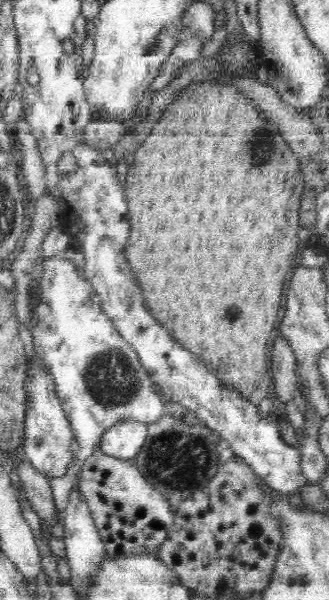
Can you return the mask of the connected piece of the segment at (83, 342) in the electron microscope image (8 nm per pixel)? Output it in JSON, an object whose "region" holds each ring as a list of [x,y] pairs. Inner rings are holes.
{"region":[[[64,256],[46,258],[43,263],[43,275],[40,277],[40,294],[34,305],[38,324],[31,329],[33,345],[40,367],[45,367],[52,375],[53,389],[60,405],[65,411],[71,428],[74,431],[75,445],[73,455],[68,465],[67,473],[62,477],[49,479],[54,506],[56,506],[56,525],[53,526],[51,536],[63,540],[64,513],[68,505],[69,492],[77,485],[84,461],[92,454],[92,449],[98,447],[103,436],[113,425],[126,419],[150,423],[157,421],[162,414],[167,413],[167,408],[156,393],[150,376],[142,367],[140,358],[134,348],[120,335],[115,328],[114,320],[103,312],[100,300],[96,296],[91,282],[86,279],[83,271],[78,269],[71,260]]]}

